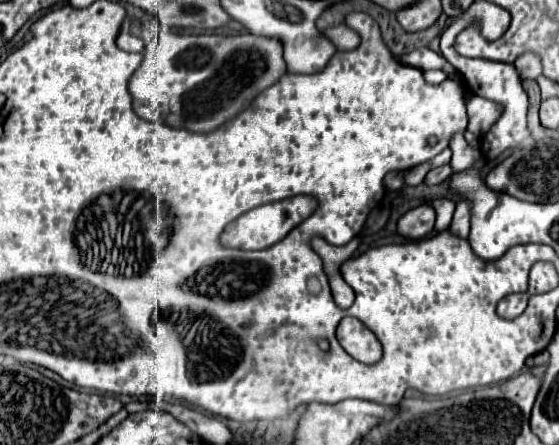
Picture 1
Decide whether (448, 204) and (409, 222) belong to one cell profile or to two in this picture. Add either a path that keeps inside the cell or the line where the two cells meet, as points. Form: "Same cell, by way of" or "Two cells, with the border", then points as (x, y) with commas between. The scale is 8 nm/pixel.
Two cells, with the border (429, 202), (429, 204), (432, 204), (432, 207), (434, 207), (434, 209), (436, 210), (437, 215), (434, 233)

